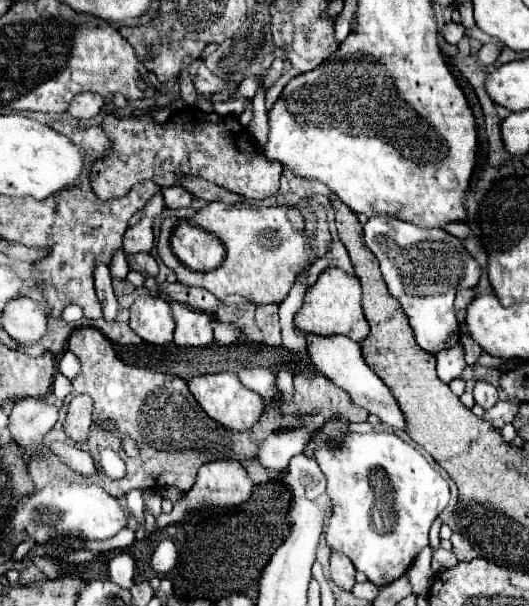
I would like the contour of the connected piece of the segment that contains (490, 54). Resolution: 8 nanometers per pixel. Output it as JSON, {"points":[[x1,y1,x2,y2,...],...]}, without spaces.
{"points":[[484,44,482,48,480,48,480,52,478,52,478,60,480,60,480,66,490,66,496,58,498,58,498,54,500,54,500,50,502,50,502,46,498,46,498,44]]}

